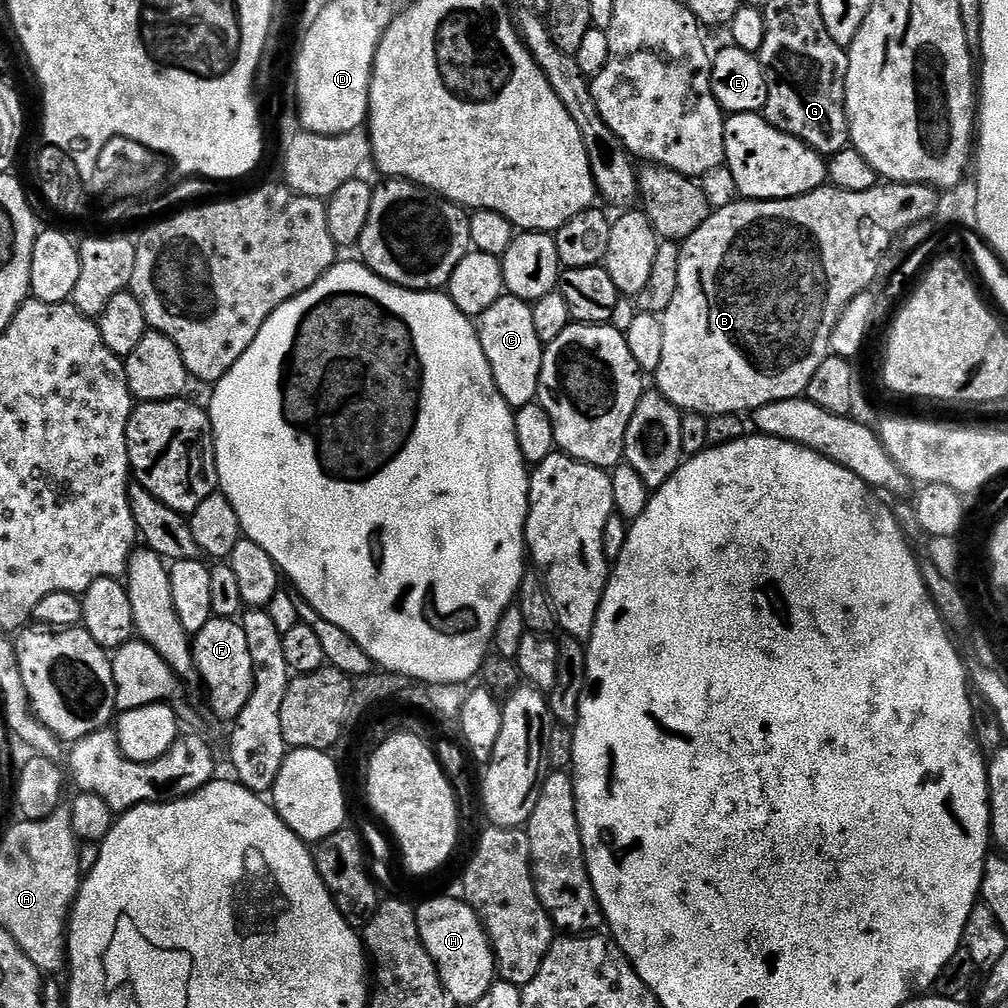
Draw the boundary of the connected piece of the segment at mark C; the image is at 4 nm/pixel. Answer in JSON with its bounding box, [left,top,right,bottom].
[478,294,546,410]

